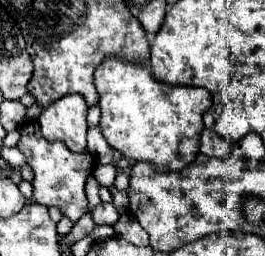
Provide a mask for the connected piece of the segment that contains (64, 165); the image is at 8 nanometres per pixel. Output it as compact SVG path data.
M26 123L22 129L22 139L18 143L18 149L24 153L28 165L34 171L34 181L32 181L32 197L30 203L38 203L44 207L58 207L64 217L68 217L72 223L76 223L82 215L86 215L88 209L88 199L84 193L84 183L88 177L88 171L94 167L94 157L84 151L84 153L72 153L64 143L52 143L46 141L40 133L38 123Z

